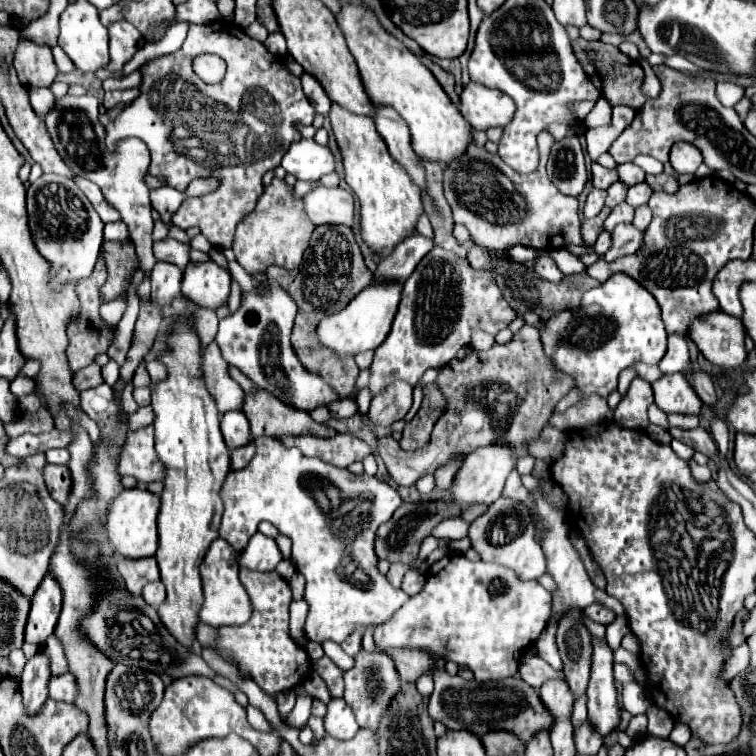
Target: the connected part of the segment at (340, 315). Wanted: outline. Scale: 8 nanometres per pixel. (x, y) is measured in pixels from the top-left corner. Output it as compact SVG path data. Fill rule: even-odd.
M393 282L389 286L367 286L357 298L349 302L349 306L329 318L323 318L317 326L317 342L323 348L329 348L337 354L339 360L347 356L357 356L365 350L375 350L387 338L393 318L397 314L397 306L401 300L401 284Z

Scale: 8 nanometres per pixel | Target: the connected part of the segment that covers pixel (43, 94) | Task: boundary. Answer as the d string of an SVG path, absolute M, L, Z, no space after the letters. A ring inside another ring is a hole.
M33 88L29 92L29 96L31 96L31 106L39 116L43 116L45 110L49 110L49 106L53 106L53 102L55 102L51 88Z

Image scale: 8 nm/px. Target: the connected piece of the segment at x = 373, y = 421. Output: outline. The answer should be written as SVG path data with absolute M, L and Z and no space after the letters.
M395 382L385 390L385 394L377 396L377 400L371 402L367 412L367 422L371 426L389 426L395 420L401 420L413 402L413 386L407 382Z

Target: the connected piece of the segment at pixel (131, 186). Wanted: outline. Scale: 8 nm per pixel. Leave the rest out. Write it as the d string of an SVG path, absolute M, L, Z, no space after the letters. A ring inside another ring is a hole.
M65 94L55 102L55 106L45 114L47 132L55 144L55 150L65 160L65 164L73 170L75 176L87 178L95 182L101 192L107 196L107 202L115 206L121 214L121 220L129 226L131 240L137 248L137 258L143 270L151 270L155 266L155 258L151 252L151 202L149 202L149 186L145 184L145 176L149 174L149 150L145 142L139 138L125 138L115 144L115 150L105 148L105 128L99 122L99 100L95 96L69 96Z

